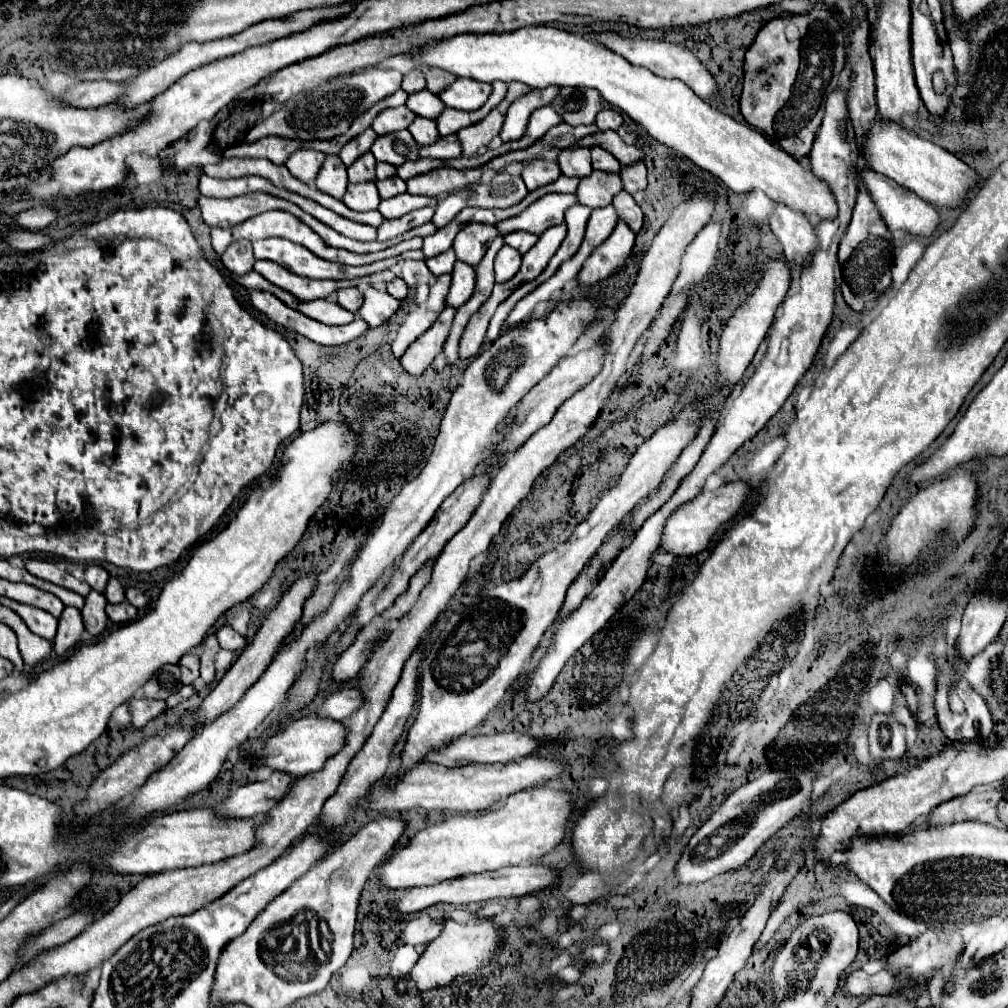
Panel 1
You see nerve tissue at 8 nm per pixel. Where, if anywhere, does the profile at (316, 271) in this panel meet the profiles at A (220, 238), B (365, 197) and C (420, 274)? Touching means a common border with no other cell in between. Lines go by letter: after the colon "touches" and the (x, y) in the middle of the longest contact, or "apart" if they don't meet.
A: touches (333, 260)
B: apart
C: touches (411, 259)

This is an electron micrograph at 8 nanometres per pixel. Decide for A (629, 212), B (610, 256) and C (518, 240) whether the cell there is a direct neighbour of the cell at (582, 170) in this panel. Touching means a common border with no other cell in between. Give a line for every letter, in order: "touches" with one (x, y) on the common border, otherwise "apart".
A: apart
B: apart
C: apart

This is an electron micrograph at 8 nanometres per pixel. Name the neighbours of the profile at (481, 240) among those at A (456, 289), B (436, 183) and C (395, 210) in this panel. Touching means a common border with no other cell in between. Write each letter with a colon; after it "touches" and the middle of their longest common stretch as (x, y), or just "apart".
A: touches (466, 263)
B: apart
C: apart

